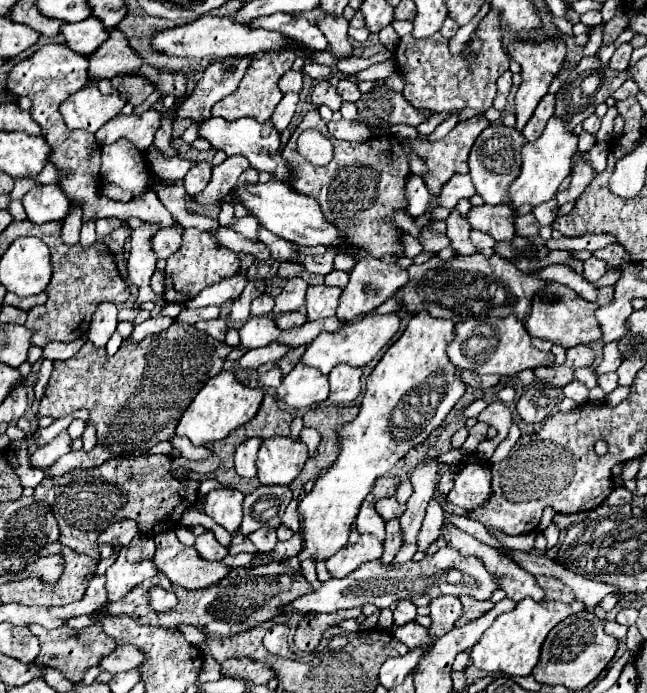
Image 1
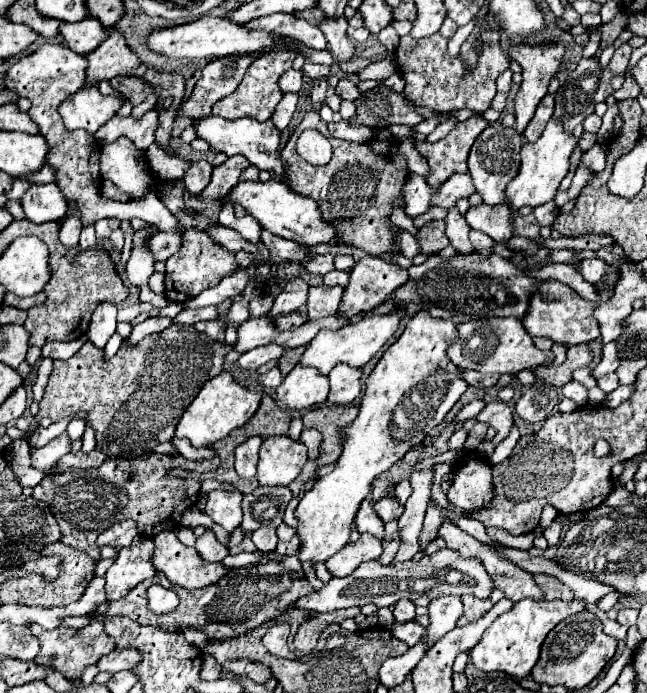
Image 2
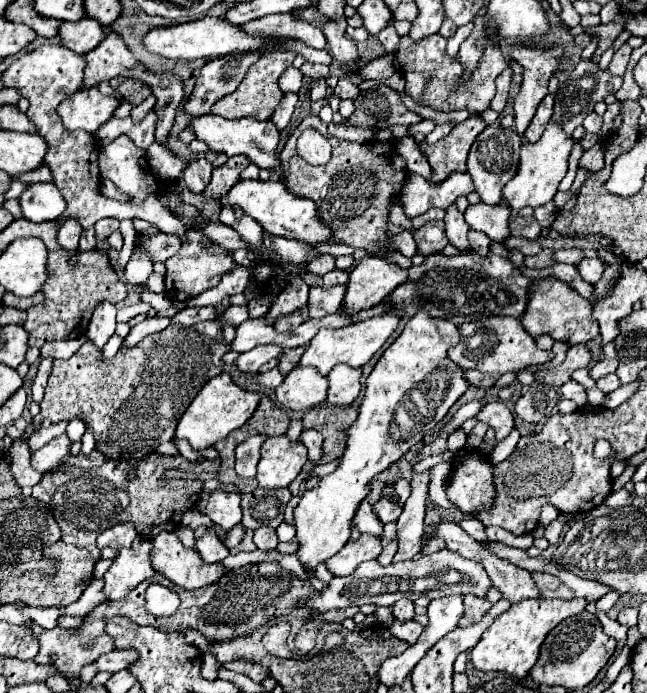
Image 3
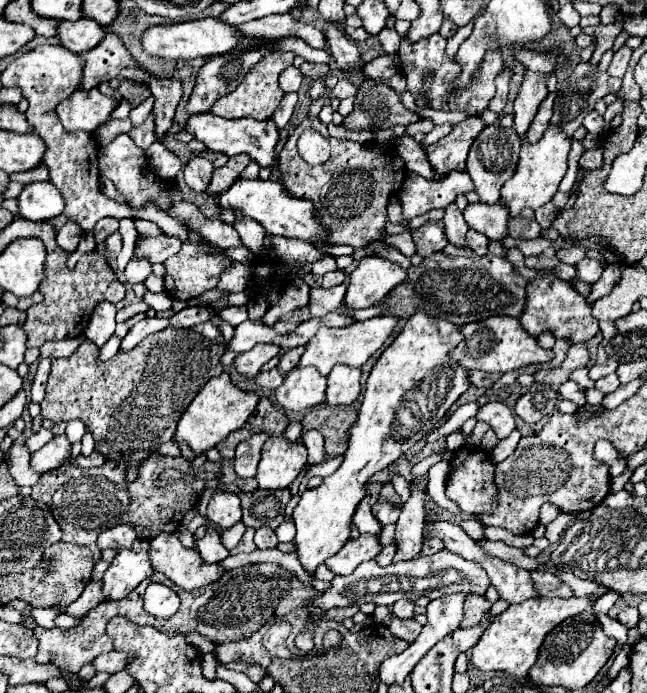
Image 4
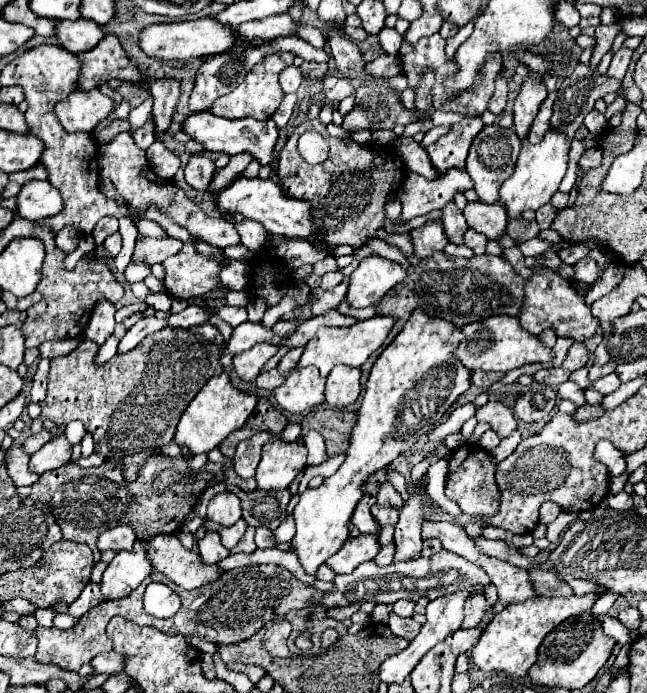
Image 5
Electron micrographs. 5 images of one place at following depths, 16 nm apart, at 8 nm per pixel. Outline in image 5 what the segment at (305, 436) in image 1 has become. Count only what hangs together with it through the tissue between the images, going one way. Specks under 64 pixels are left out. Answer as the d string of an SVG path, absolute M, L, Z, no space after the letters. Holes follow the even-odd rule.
M308 432L304 436L304 446L308 448L308 464L322 464L328 460L328 454L326 454L326 446L324 446L324 440L318 432Z

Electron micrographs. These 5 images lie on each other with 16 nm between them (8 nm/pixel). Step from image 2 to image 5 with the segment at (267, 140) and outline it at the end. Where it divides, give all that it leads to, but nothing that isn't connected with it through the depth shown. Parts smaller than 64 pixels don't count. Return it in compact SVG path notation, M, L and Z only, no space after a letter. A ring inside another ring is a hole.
M192 112L184 124L182 132L186 132L192 140L200 142L204 150L208 152L224 152L228 156L240 154L240 152L250 152L260 164L270 164L272 162L272 148L278 140L278 128L272 118L268 120L254 120L254 118L240 118L240 120L228 120L214 116L212 112Z

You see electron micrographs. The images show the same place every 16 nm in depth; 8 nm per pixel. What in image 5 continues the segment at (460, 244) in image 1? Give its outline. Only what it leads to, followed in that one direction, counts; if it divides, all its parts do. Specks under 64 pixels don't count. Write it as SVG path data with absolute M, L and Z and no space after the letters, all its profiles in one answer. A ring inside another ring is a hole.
M448 202L442 208L442 222L444 222L444 230L446 230L448 238L454 244L462 244L462 236L468 230L468 224L464 220L462 210L458 210L458 206L454 202Z

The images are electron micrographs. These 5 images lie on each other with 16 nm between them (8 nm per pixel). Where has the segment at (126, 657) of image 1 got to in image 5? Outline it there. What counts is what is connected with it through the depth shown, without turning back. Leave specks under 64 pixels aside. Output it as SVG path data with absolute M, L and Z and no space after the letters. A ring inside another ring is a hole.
M112 650L112 652L104 652L104 654L94 656L90 666L94 668L96 674L118 674L124 668L122 662L124 662L124 656Z

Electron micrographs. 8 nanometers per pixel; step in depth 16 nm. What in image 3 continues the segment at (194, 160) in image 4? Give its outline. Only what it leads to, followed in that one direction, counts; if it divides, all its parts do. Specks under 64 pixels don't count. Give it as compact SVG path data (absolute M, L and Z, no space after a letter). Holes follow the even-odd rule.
M196 158L190 160L186 170L184 170L184 182L192 192L204 192L206 186L210 184L210 176L212 176L212 162L208 162L206 158Z

